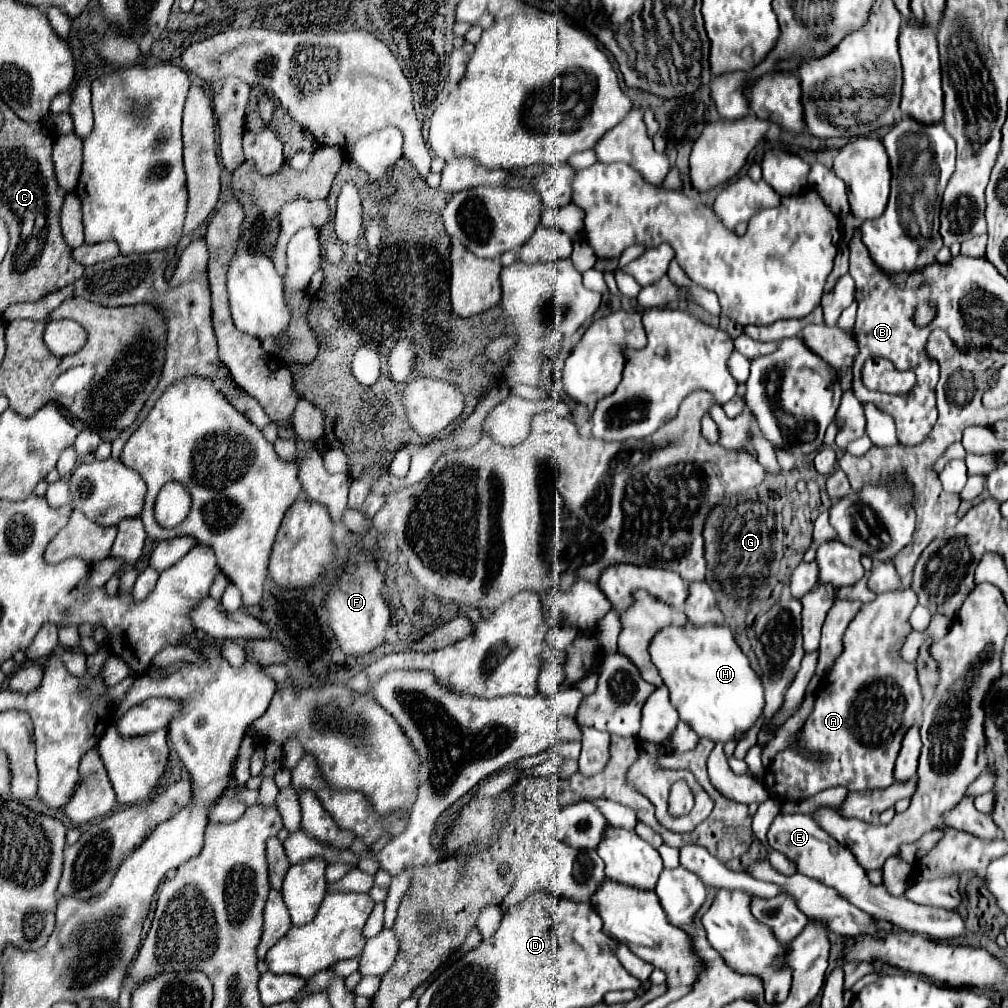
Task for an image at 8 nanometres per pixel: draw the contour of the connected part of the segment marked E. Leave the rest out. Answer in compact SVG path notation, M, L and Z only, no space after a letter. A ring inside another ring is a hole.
M778 814L768 830L768 844L786 854L792 862L798 864L798 872L806 874L826 886L836 888L848 902L854 902L858 908L866 910L868 914L874 914L876 920L886 920L896 926L900 926L906 932L916 932L922 936L930 936L936 940L952 940L966 932L966 924L960 918L958 912L946 910L946 908L930 908L920 906L904 896L892 898L882 884L872 884L866 876L866 870L858 864L854 854L842 846L838 840L834 840L828 832L824 832L812 816L804 814Z

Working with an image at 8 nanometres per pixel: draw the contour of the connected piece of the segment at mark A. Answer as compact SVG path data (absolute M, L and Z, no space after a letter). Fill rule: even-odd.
M908 586L900 592L880 594L874 602L868 602L860 608L860 612L854 616L854 620L848 624L844 632L844 648L840 656L834 660L832 668L820 678L814 708L798 732L798 742L804 744L804 750L808 754L820 756L820 760L804 756L798 748L786 748L778 752L766 768L762 780L770 796L798 802L832 786L844 786L848 790L884 790L896 782L894 762L900 752L902 738L912 726L920 724L924 704L922 690L918 684L916 662L906 662L900 656L902 644L906 636L912 632L908 618L916 604L918 598Z

